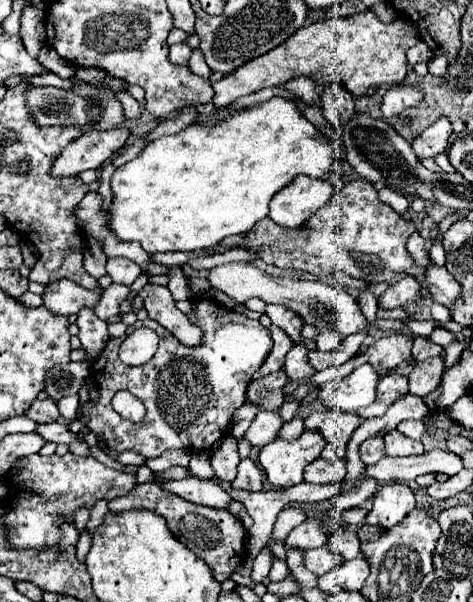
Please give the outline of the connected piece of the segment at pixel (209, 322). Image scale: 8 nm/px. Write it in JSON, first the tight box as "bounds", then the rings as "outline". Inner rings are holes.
{"bounds":[78,301,272,459],"outline":[[[196,301],[194,309],[196,317],[200,317],[198,325],[204,329],[204,345],[184,347],[156,323],[154,331],[160,337],[160,345],[146,365],[130,367],[114,359],[114,339],[108,341],[102,355],[92,363],[90,373],[98,387],[98,397],[80,403],[78,421],[86,423],[96,437],[106,439],[108,449],[116,453],[130,449],[150,459],[160,457],[168,449],[206,451],[226,435],[232,413],[246,401],[250,377],[262,367],[272,349],[270,331],[216,301]],[[226,325],[230,331],[224,331]],[[120,389],[128,389],[144,403],[146,417],[140,423],[120,419],[112,409],[110,401]]]}

